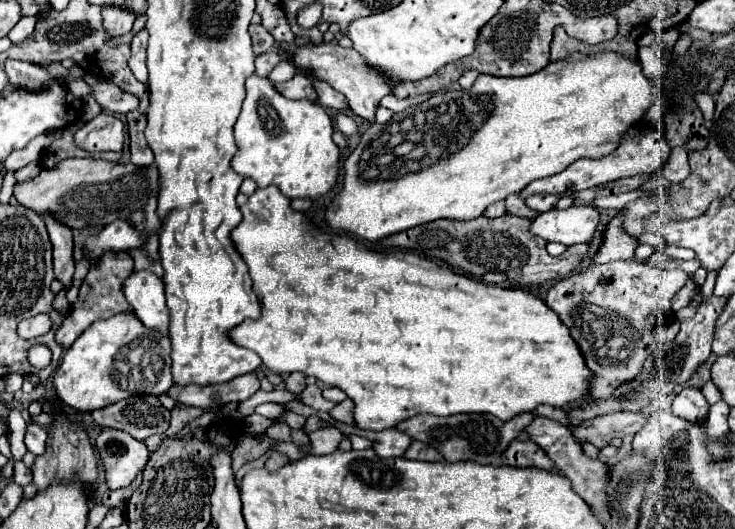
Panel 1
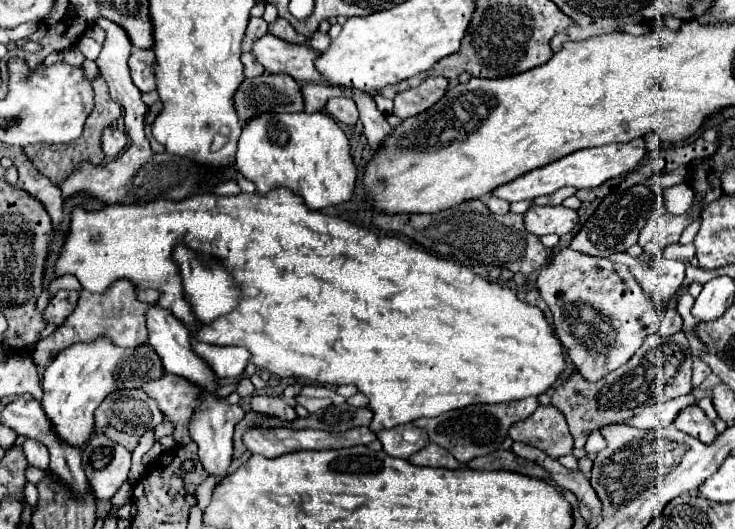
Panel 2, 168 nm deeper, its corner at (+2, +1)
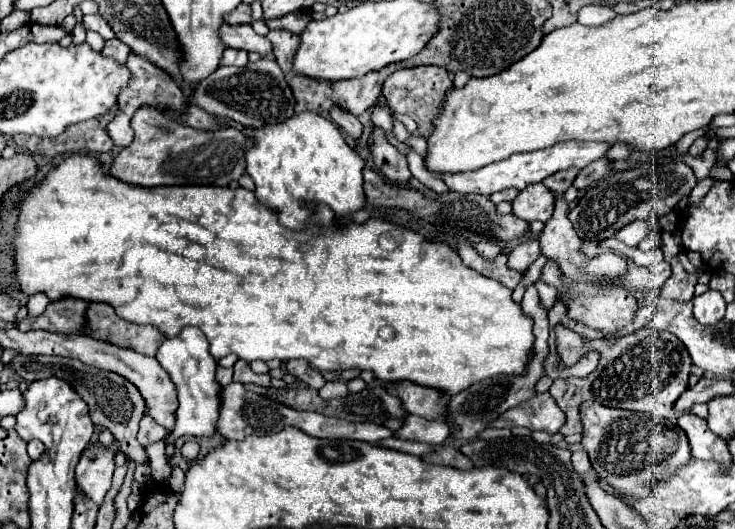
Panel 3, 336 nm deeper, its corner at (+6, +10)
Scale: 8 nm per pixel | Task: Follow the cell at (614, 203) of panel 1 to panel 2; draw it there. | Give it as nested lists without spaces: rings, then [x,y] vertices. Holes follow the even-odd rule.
[[[686,182],[666,188],[662,190],[662,194],[664,194],[664,206],[670,214],[686,214],[692,208],[694,190]]]

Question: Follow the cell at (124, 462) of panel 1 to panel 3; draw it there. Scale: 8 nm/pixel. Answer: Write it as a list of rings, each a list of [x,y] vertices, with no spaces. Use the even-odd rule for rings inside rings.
[[[90,443],[84,453],[80,455],[78,467],[76,467],[76,477],[80,489],[94,501],[102,503],[104,495],[110,489],[112,483],[112,473],[116,469],[114,463],[114,453],[98,443]]]

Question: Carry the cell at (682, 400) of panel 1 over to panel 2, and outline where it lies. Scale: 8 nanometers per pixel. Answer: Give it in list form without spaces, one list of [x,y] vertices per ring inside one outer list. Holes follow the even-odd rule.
[[[692,406],[688,410],[682,410],[680,412],[680,418],[676,418],[674,426],[680,432],[686,432],[686,434],[698,438],[704,444],[712,444],[716,440],[716,436],[718,436],[718,432],[714,428],[714,422],[708,420],[698,406]]]

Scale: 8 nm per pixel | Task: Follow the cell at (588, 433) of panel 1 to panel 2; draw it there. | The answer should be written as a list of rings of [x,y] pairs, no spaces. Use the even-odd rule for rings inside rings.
[[[686,394],[686,396],[680,396],[672,402],[666,402],[660,406],[658,404],[650,406],[642,414],[638,414],[636,418],[630,418],[626,424],[640,426],[640,428],[664,428],[664,426],[670,426],[674,422],[674,418],[678,416],[680,410],[684,410],[696,402],[698,400],[692,394]]]

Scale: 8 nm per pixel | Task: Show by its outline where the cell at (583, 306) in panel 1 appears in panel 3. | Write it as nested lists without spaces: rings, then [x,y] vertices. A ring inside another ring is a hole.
[[[558,195],[556,197],[556,211],[552,219],[542,229],[538,241],[540,241],[540,253],[546,259],[552,259],[558,263],[562,281],[566,287],[564,305],[570,319],[576,319],[582,325],[588,325],[602,333],[602,339],[612,341],[618,339],[618,331],[624,329],[626,323],[632,323],[632,317],[636,315],[636,299],[622,283],[622,277],[626,273],[626,259],[616,253],[602,253],[598,257],[588,259],[588,255],[582,253],[582,241],[576,237],[576,231],[572,229],[572,223],[566,217],[568,203]]]

